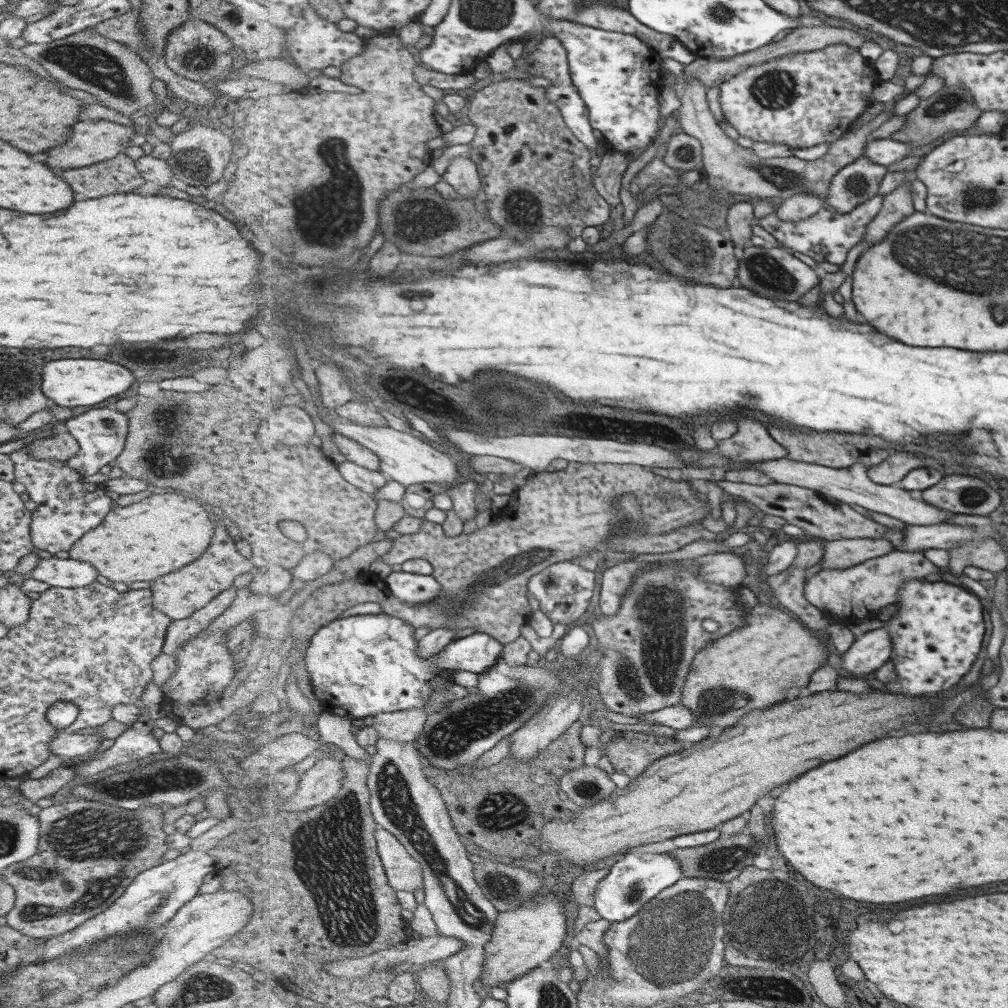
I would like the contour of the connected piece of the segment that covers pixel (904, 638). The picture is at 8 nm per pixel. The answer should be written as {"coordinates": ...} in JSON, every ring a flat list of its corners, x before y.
{"coordinates":[[908,581,902,587,900,601,894,604,899,606,898,612,887,621,884,628,890,629,889,632,894,638,894,655,892,661,897,664,897,673,902,676,902,692,904,694,932,694,932,692,942,692,952,688,954,684,958,684,963,676,971,671,972,665,980,653,982,640,986,634,986,624,984,624,984,612,982,612,982,604,980,600,946,582,927,582,924,581]]}

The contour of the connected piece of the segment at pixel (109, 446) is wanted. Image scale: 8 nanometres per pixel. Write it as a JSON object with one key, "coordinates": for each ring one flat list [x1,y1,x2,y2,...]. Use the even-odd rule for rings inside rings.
{"coordinates":[[114,406,93,407,83,414,68,419,64,424,79,444,78,454,64,463,83,477,96,474,105,464,113,465,115,458,124,450,129,431,129,418,127,413,118,411]]}

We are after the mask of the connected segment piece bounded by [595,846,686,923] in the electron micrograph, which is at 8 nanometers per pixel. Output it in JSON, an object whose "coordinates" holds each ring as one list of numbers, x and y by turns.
{"coordinates":[[669,846,664,852,631,854,627,852,625,858,615,863,610,875,602,880,597,890,596,906,602,918,611,920,613,923,630,920,653,901,660,897,666,889,684,879,685,870,682,861,677,855,671,854]]}

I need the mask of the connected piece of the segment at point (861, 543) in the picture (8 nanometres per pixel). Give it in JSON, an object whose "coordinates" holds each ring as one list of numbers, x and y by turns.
{"coordinates":[[845,538,825,540,824,569,849,569,864,564,874,558,892,554,896,546,886,538]]}

